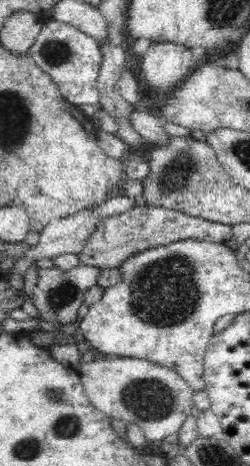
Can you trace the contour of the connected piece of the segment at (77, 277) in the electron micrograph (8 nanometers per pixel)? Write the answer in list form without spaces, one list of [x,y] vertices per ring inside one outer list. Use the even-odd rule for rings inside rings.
[[[79,265],[65,273],[57,268],[39,269],[36,275],[36,287],[32,292],[32,303],[46,321],[60,327],[60,325],[76,320],[76,314],[82,305],[84,293],[96,285],[100,269]]]

